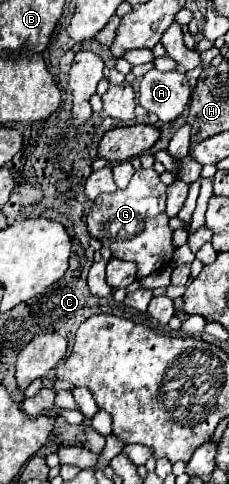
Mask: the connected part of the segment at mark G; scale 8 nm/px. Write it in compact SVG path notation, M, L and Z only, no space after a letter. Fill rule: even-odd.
M141 168L133 174L127 188L95 198L87 214L89 234L107 246L115 258L135 262L137 278L163 268L173 256L173 230L169 228L169 218L165 214L165 188L167 186L159 180L159 174L153 168Z

